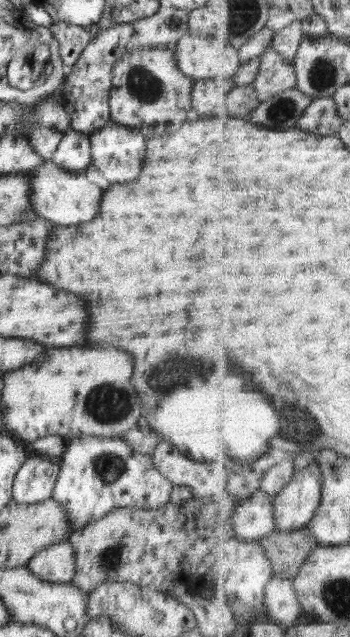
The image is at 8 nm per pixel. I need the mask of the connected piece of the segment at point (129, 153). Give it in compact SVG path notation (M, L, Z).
M110 119L89 134L94 165L110 185L128 183L140 177L148 137L142 135L138 128L126 127Z

